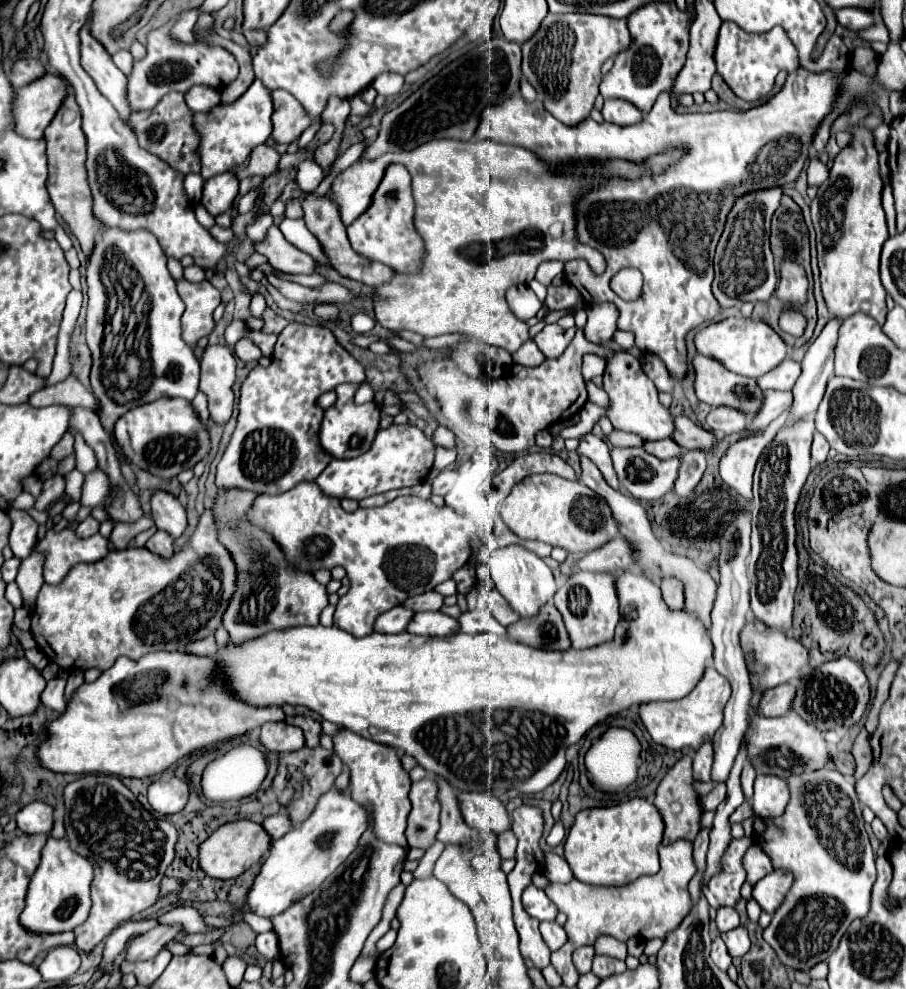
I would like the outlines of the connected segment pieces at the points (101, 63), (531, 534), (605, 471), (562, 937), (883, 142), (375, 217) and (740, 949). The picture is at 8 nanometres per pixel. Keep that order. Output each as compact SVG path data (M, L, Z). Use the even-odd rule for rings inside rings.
M91 14L89 20L85 22L85 28L81 30L81 66L93 78L99 92L117 108L119 116L127 120L127 116L131 114L131 108L125 98L127 78L113 64L111 54L105 50L105 46L91 34L89 24L91 24Z
M533 474L513 486L501 508L503 522L525 540L541 540L551 546L565 548L569 554L585 554L601 548L617 532L617 520L609 512L609 504L581 482L571 482L555 474Z
M587 434L581 438L581 444L579 444L579 454L581 456L589 456L597 468L601 470L603 478L607 480L607 484L615 490L619 490L619 480L617 480L617 474L611 466L611 456L609 456L609 446L605 440L593 436L593 434ZM589 452L589 454L587 454Z
M541 922L541 936L545 940L545 944L551 948L551 950L559 950L565 940L567 940L567 934L565 934L565 928L559 926L557 922Z
M881 124L873 130L873 136L875 137L875 146L879 153L883 152L887 148L889 140L889 126L887 124Z
M391 164L381 180L371 206L361 214L351 226L347 226L347 236L355 252L371 260L393 266L401 274L417 274L423 268L425 244L413 224L415 200L411 190L411 176L401 164Z
M745 926L733 928L733 930L725 932L725 934L721 934L721 938L723 938L723 942L727 944L727 950L729 950L729 954L731 954L733 958L747 954L747 950L749 950L749 946L751 946L751 942L749 942L749 932L747 932Z

